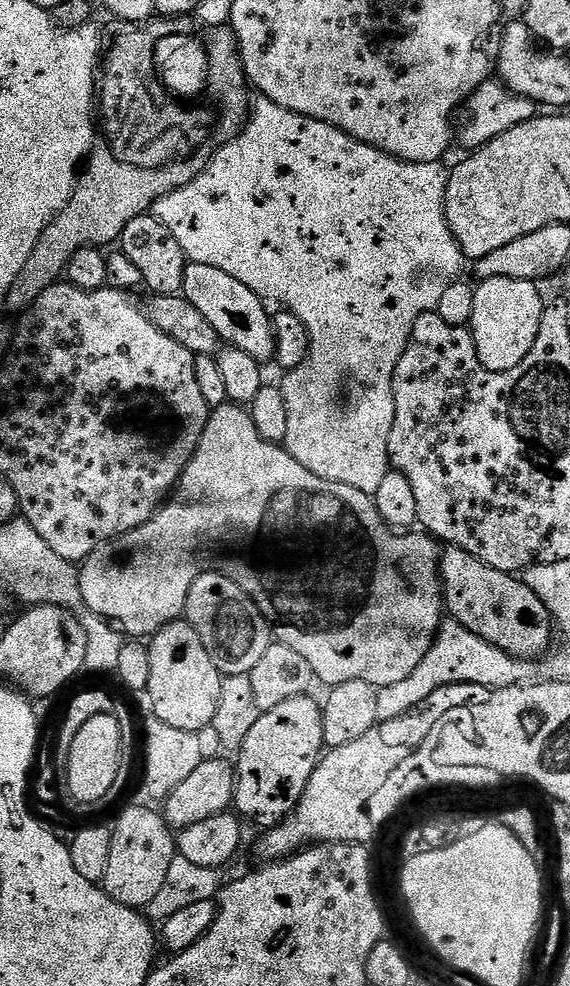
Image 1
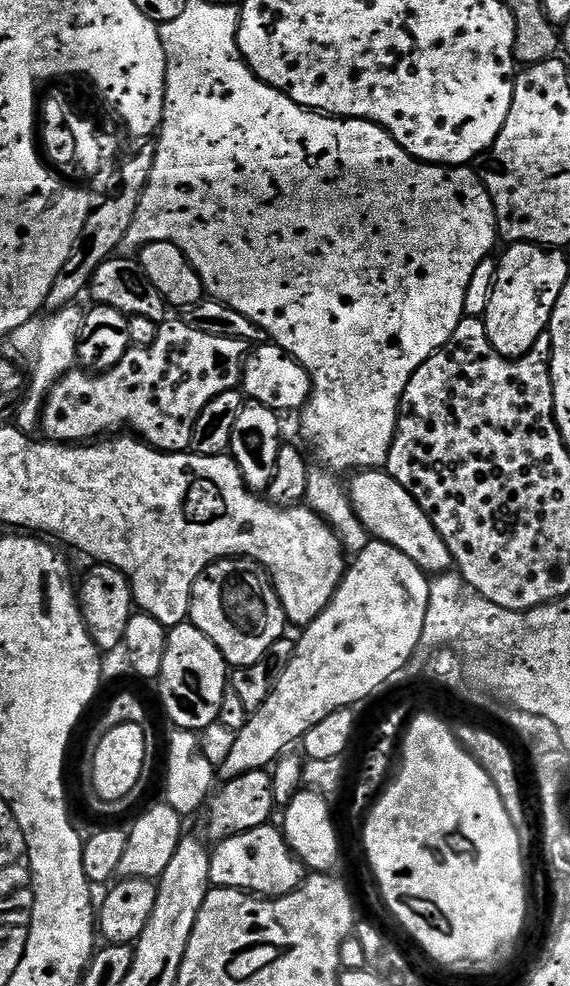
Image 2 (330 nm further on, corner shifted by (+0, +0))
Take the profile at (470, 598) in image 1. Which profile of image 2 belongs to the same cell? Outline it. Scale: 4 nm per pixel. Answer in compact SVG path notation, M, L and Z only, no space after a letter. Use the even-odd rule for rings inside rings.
M360 470L351 477L352 488L347 489L356 517L362 522L369 537L385 540L390 546L402 550L410 562L429 574L444 574L453 567L450 546L442 542L442 534L434 530L434 522L426 518L422 506L386 470Z

